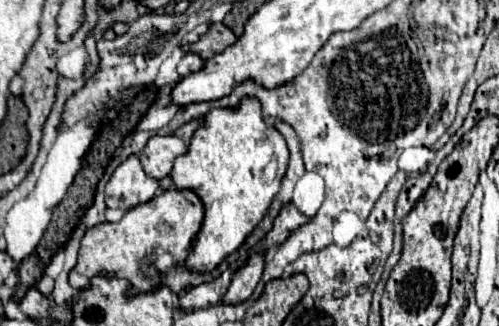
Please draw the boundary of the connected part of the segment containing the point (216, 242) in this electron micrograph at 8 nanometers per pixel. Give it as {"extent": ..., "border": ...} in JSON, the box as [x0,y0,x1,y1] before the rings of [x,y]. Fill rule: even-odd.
{"extent":[171,98,287,274],"border":[[[247,98],[239,108],[207,112],[203,126],[191,138],[189,152],[177,156],[171,172],[177,190],[195,192],[205,208],[201,230],[183,262],[185,270],[197,274],[215,270],[253,234],[281,188],[287,162],[287,144],[275,128],[267,128],[257,100]]]}

